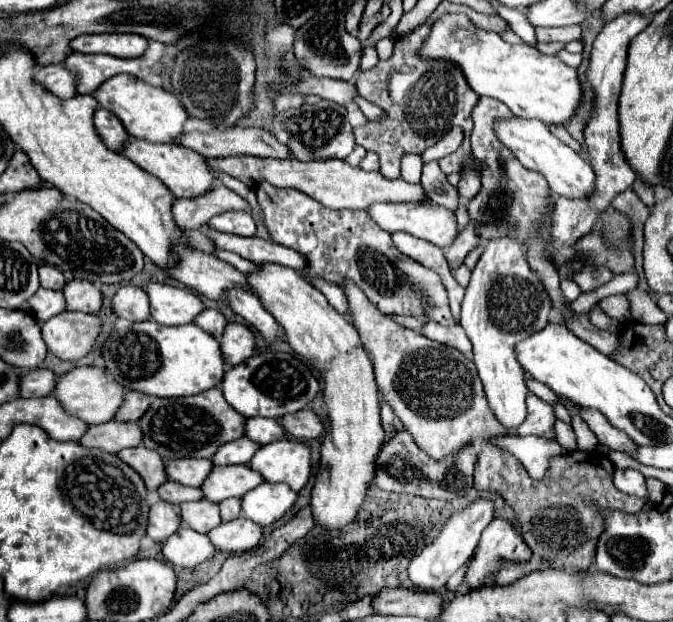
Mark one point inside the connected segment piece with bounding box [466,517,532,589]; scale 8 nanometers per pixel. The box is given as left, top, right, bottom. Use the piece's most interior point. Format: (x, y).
(500, 541)

